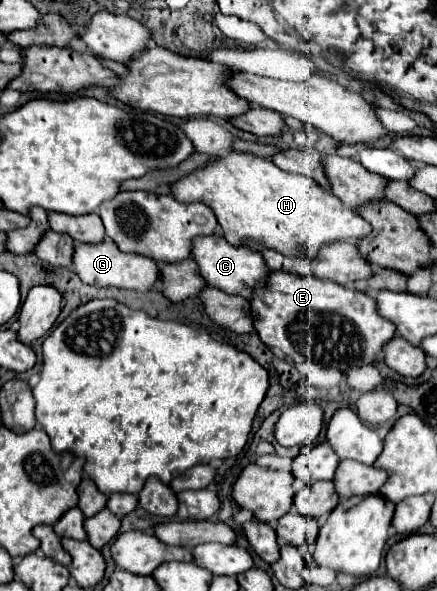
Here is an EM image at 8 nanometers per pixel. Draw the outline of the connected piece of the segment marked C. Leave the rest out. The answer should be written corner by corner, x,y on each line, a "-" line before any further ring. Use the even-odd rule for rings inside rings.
222,235
198,237
192,243
192,259
198,263
200,275
208,285
218,287
230,295
240,295
242,291
252,289
254,285
258,285
268,275
268,267
266,267
260,253
256,253
244,245
240,245
240,247
230,245

